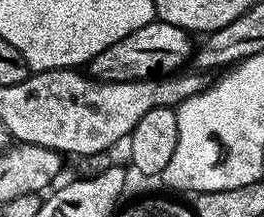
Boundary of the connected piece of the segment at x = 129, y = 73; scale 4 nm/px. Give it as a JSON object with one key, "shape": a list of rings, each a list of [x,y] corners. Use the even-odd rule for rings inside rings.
{"shape":[[[156,19],[138,31],[133,31],[133,35],[125,35],[125,39],[117,39],[117,43],[105,47],[105,51],[93,55],[93,59],[85,66],[85,72],[87,76],[105,83],[149,81],[153,75],[171,75],[182,70],[182,65],[186,61],[188,64],[192,57],[192,34],[181,27],[173,27],[173,23]]]}

